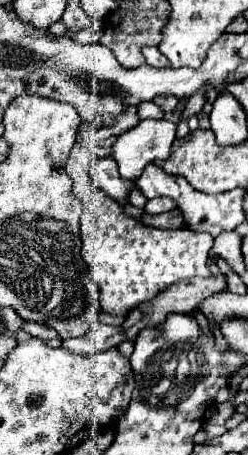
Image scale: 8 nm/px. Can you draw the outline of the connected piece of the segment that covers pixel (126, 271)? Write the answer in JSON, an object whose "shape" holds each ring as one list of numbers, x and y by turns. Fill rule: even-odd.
{"shape":[[73,154,67,162,67,172,75,182,73,194,83,202,81,216,81,254,89,266,89,276,101,286,101,314,109,324,119,326,131,306,151,300,161,290,171,286,175,280,193,276,211,276,209,272,209,250,213,246,213,236,195,230,161,230,147,226,135,218,123,214,121,206,107,196,97,182,89,176,89,186,85,186,89,170,89,158,83,162,83,154]]}

